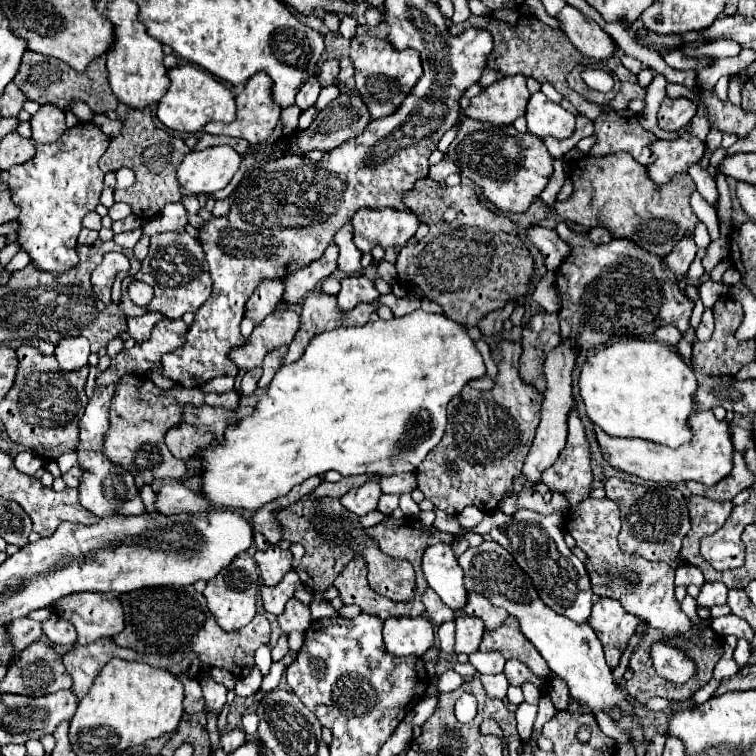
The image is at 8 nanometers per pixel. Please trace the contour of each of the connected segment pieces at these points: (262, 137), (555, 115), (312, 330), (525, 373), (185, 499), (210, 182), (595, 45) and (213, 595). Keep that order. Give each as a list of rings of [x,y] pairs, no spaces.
[[[262,72],[254,74],[246,82],[244,90],[236,96],[236,110],[238,110],[236,112],[236,120],[230,122],[230,124],[224,124],[224,122],[208,122],[204,126],[204,132],[244,138],[244,140],[248,140],[250,146],[260,144],[260,142],[266,142],[266,138],[274,132],[274,128],[276,128],[276,124],[280,120],[280,106],[274,106],[272,98],[270,98],[270,86],[272,86],[272,82],[270,82],[270,78],[266,74],[262,74]]]
[[[538,92],[538,94],[532,94],[528,102],[526,122],[528,122],[530,134],[538,138],[554,136],[562,140],[572,136],[576,118],[568,110],[564,110],[560,104],[550,102],[542,92]]]
[[[314,292],[304,298],[302,312],[300,312],[300,328],[294,336],[294,340],[288,346],[288,354],[284,356],[282,364],[296,362],[302,352],[306,350],[308,342],[326,330],[334,330],[338,326],[360,326],[370,320],[370,314],[374,312],[372,304],[358,304],[354,310],[344,312],[336,304],[336,296]]]
[[[540,312],[534,314],[522,330],[522,356],[520,356],[520,378],[534,386],[540,393],[546,390],[546,380],[542,378],[542,362],[556,344],[560,342],[558,314]]]
[[[192,476],[186,480],[166,480],[156,488],[154,510],[170,516],[182,512],[202,512],[212,508],[200,498],[200,478]]]
[[[214,146],[190,152],[176,168],[176,178],[188,194],[212,194],[222,190],[240,168],[242,156],[230,146]]]
[[[566,6],[554,18],[560,22],[560,30],[582,54],[596,60],[604,60],[616,52],[614,40],[580,10]]]
[[[240,554],[230,566],[226,566],[226,570],[222,570],[214,580],[210,580],[206,584],[204,596],[208,600],[208,608],[210,612],[216,616],[218,626],[226,632],[234,632],[240,630],[242,626],[246,626],[254,614],[256,614],[256,596],[258,596],[258,588],[260,588],[260,574],[258,574],[258,566],[256,562],[246,556]]]

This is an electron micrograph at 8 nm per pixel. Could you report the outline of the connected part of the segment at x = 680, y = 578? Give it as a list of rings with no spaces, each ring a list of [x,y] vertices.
[[[682,564],[682,566],[676,568],[676,584],[702,586],[702,580],[704,580],[702,572],[696,566],[692,566],[692,564]]]

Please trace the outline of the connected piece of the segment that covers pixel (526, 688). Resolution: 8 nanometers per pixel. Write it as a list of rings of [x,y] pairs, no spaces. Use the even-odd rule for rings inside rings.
[[[524,684],[522,686],[522,692],[524,692],[524,700],[528,702],[528,704],[538,704],[538,700],[540,700],[540,688],[538,686],[534,686],[534,684]]]

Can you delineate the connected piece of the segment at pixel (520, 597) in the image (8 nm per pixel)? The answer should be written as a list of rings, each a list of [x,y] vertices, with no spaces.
[[[482,542],[480,546],[472,546],[468,548],[460,558],[458,558],[462,570],[464,570],[464,584],[466,590],[474,590],[480,592],[482,596],[486,596],[494,606],[502,606],[504,610],[508,610],[510,616],[514,616],[520,624],[520,632],[534,644],[534,648],[540,652],[540,656],[546,660],[546,664],[550,666],[550,670],[564,678],[570,694],[584,702],[586,706],[590,706],[590,710],[598,712],[598,710],[608,710],[612,706],[620,706],[622,708],[622,720],[620,720],[620,728],[628,730],[632,736],[632,742],[644,742],[644,732],[642,732],[642,724],[638,718],[634,718],[630,714],[632,706],[626,700],[626,692],[614,684],[612,678],[612,670],[608,668],[606,660],[604,660],[604,650],[602,644],[598,640],[598,636],[594,634],[594,630],[582,622],[576,624],[570,618],[556,614],[552,608],[548,608],[538,592],[534,590],[530,576],[526,576],[526,572],[514,562],[514,558],[510,556],[510,552],[506,552],[502,546],[498,546],[496,542]]]

